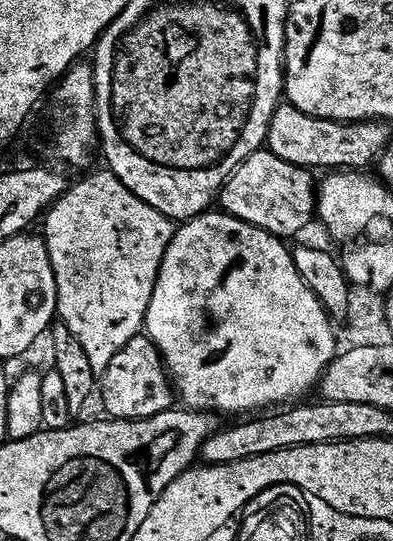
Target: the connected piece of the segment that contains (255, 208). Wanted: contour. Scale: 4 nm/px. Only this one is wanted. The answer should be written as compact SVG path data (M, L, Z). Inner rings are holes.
M260 149L245 157L235 166L235 172L219 188L217 203L227 214L237 217L246 223L257 225L269 233L280 237L295 235L307 227L317 211L317 183L311 180L312 172L305 167L298 167L289 161L281 161L273 152Z

